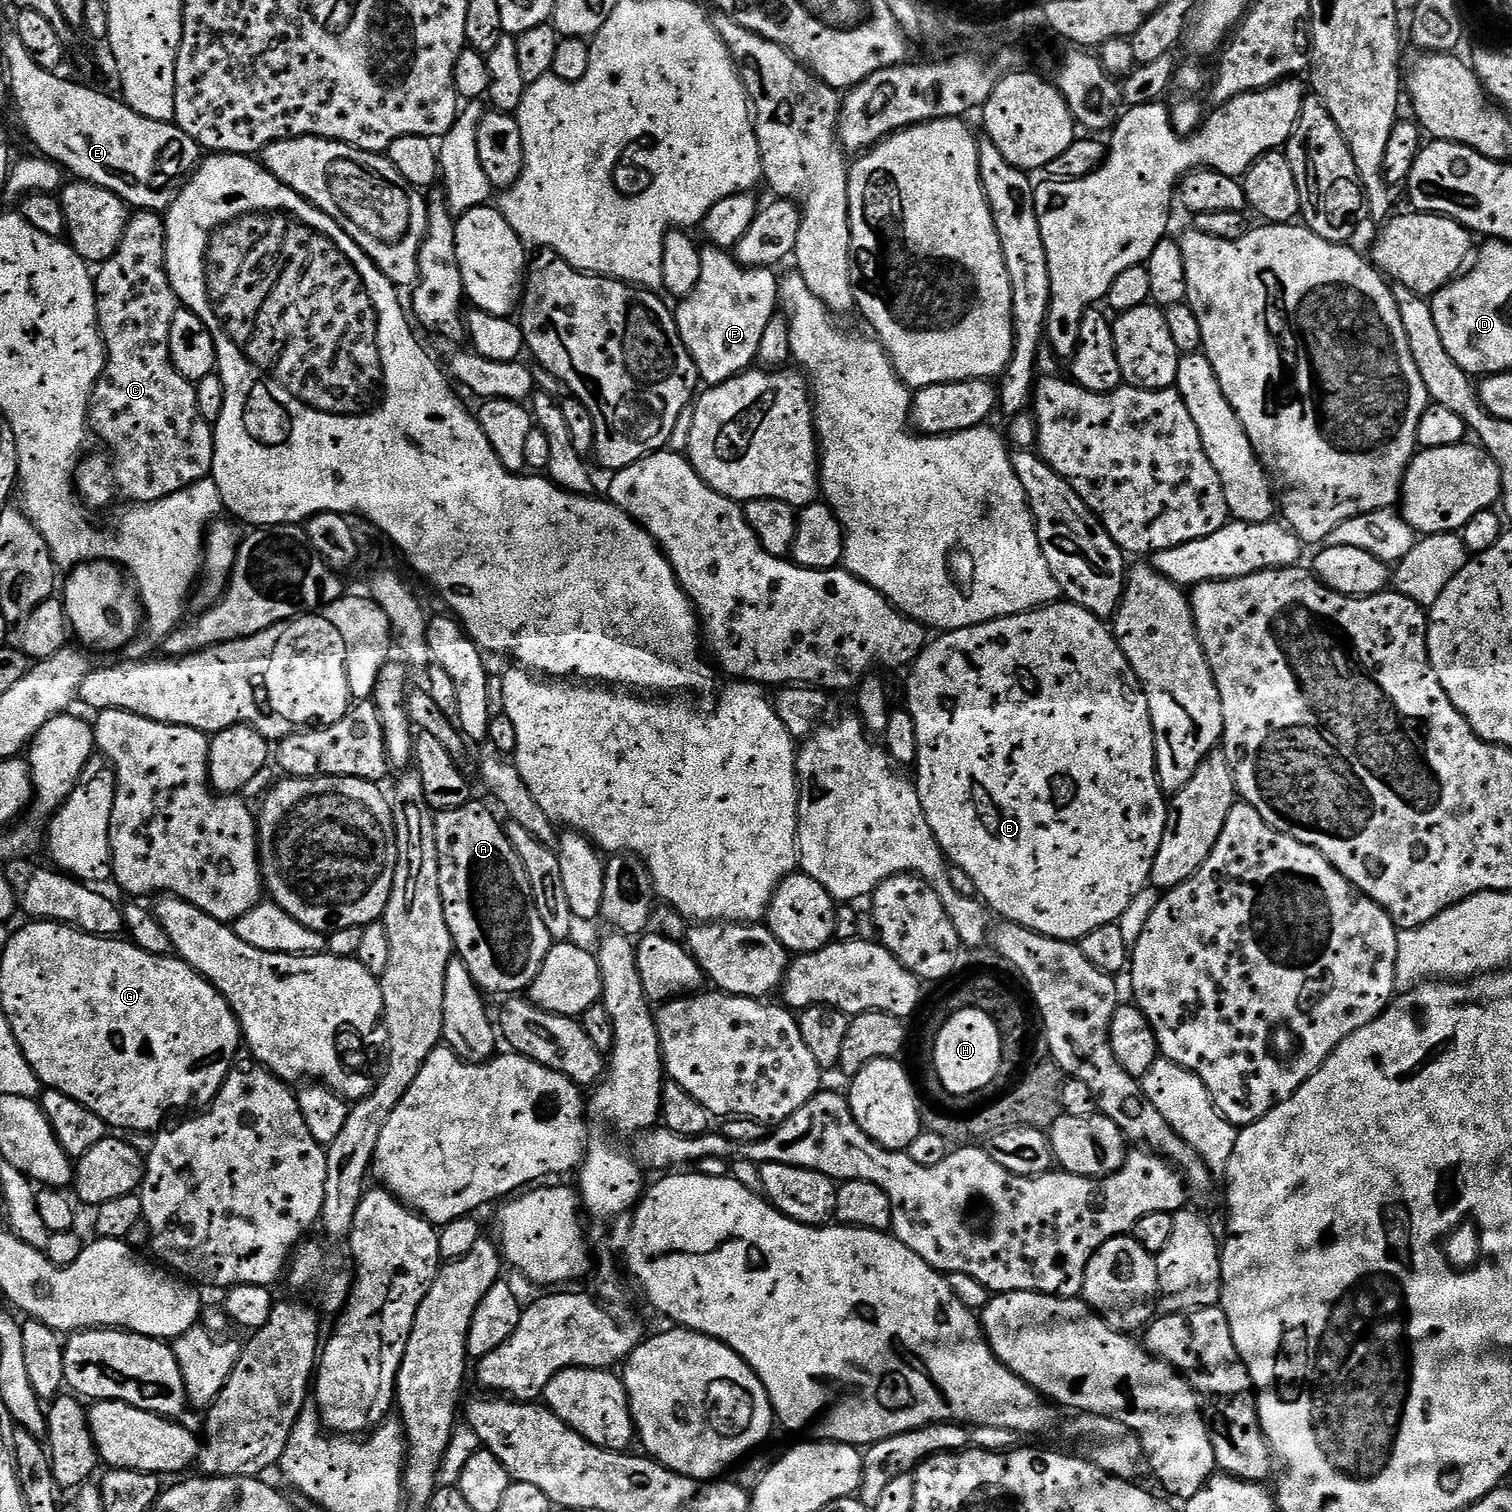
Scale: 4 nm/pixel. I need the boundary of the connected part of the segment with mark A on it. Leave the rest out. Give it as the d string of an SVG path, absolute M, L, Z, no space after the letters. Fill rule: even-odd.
M470 802L466 806L458 806L454 810L446 810L445 812L436 812L436 845L438 846L438 886L442 894L442 906L446 914L446 926L452 935L452 943L454 952L459 959L466 962L466 966L470 970L470 974L474 978L476 985L485 993L491 992L508 992L504 994L520 994L523 990L531 989L534 978L538 978L538 970L542 970L542 962L546 958L546 954L552 949L553 941L550 934L546 930L546 926L542 923L542 917L538 914L538 910L534 906L534 898L530 890L530 882L526 878L526 870L524 863L518 858L516 851L512 849L512 843L508 840L507 831L496 821L496 816L484 804L476 804Z

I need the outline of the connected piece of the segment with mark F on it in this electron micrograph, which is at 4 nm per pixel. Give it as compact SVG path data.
M705 247L701 251L702 274L698 278L698 286L694 291L675 305L674 315L678 334L690 354L694 358L694 366L698 370L700 380L705 385L721 384L730 378L749 371L757 363L758 346L762 346L762 334L766 326L770 326L770 318L777 315L780 285L777 273L771 268L745 268L737 262L731 251L723 248Z

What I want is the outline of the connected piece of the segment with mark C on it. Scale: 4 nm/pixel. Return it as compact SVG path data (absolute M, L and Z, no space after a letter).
M151 210L133 211L128 217L126 234L122 234L118 250L114 250L105 264L99 265L94 279L96 313L106 359L92 391L88 416L91 431L95 435L97 432L101 442L116 455L116 476L108 469L106 457L85 455L79 465L74 488L84 495L83 503L89 509L106 507L115 498L116 492L122 499L128 500L124 502L153 504L170 494L178 494L199 480L209 479L216 453L213 425L205 422L198 410L196 384L178 374L170 358L170 322L174 322L178 301L166 270L164 216Z

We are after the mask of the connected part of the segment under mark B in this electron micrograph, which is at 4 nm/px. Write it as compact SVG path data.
M1057 602L1047 604L1044 608L1036 608L1033 612L1014 614L1013 616L998 618L978 626L970 626L969 628L954 630L953 632L944 632L937 635L940 637L937 640L935 637L921 652L916 663L911 665L910 673L912 672L912 677L908 680L908 704L906 704L906 708L907 711L912 713L914 726L918 734L918 754L916 755L914 765L914 771L916 771L914 783L918 798L922 802L922 810L926 814L926 822L930 822L930 830L934 830L934 838L940 843L940 849L944 851L945 857L955 867L966 870L966 874L970 874L970 878L974 878L974 886L979 899L995 915L997 912L1000 918L1003 918L1009 924L1021 924L1023 928L1029 928L1038 934L1049 936L1055 940L1078 942L1083 936L1090 934L1090 930L1098 930L1098 926L1117 923L1121 914L1126 910L1126 906L1130 906L1130 902L1134 902L1137 894L1151 881L1154 858L1158 854L1158 846L1162 846L1162 834L1166 830L1168 804L1166 803L1165 793L1160 787L1160 779L1156 776L1156 735L1152 729L1148 699L1144 689L1140 687L1140 679L1134 674L1126 654L1120 649L1120 641L1110 631L1109 625L1107 628L1104 624L1107 623L1101 617L1090 614L1090 610L1086 610L1082 606L1071 602Z

